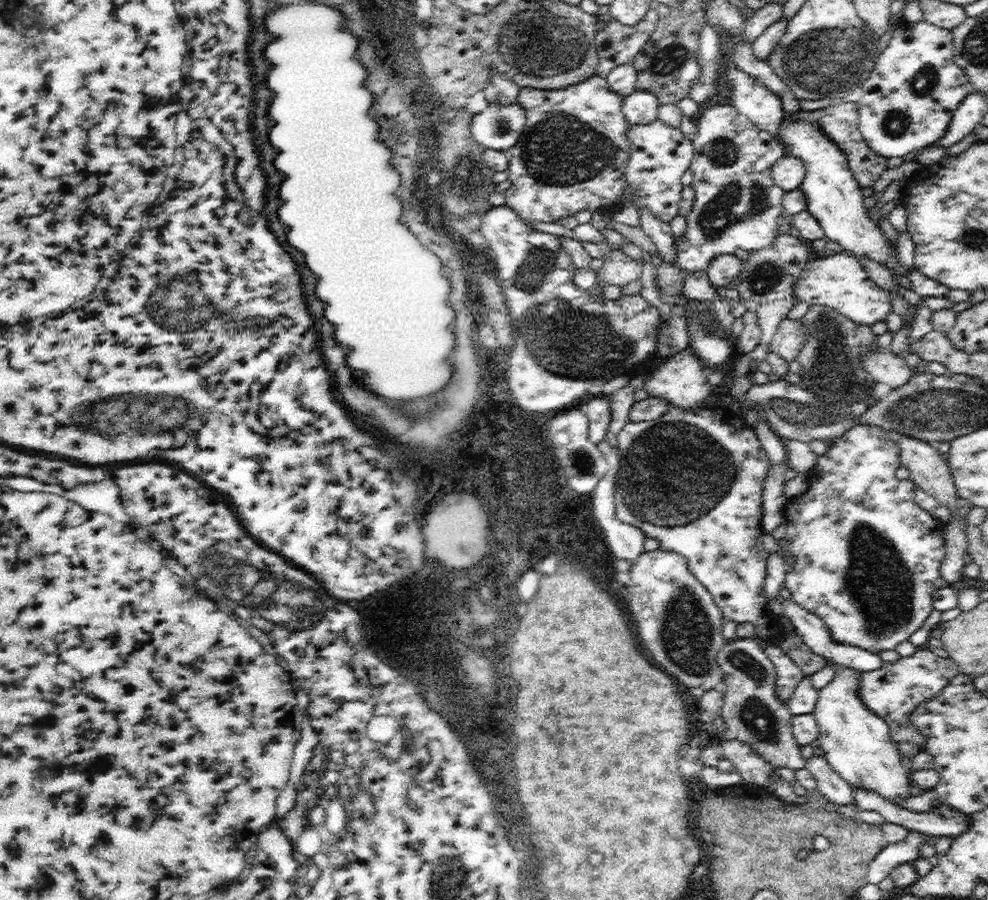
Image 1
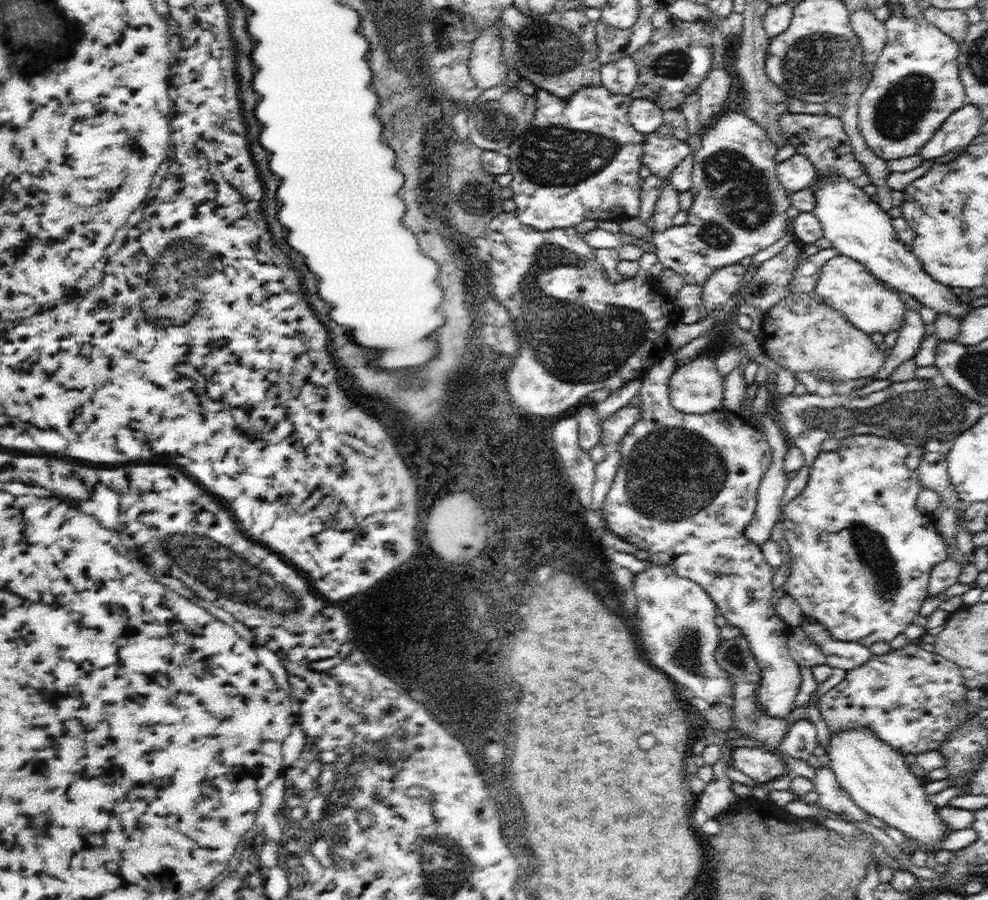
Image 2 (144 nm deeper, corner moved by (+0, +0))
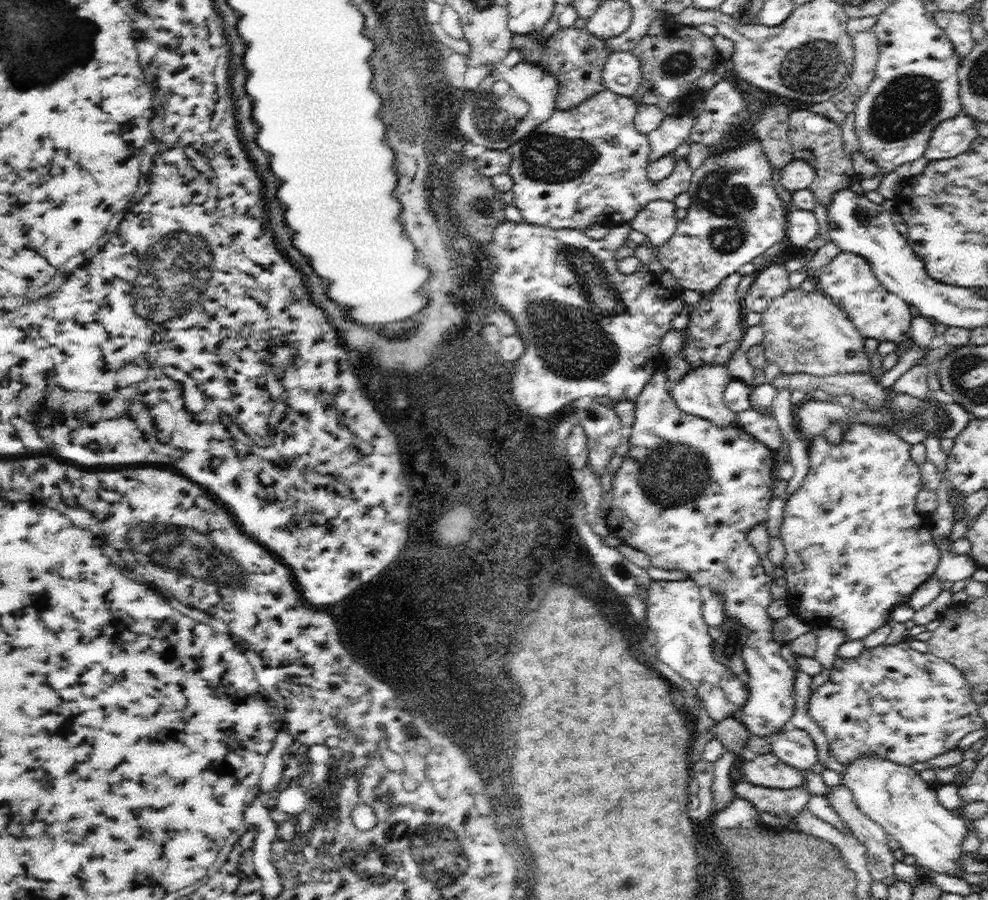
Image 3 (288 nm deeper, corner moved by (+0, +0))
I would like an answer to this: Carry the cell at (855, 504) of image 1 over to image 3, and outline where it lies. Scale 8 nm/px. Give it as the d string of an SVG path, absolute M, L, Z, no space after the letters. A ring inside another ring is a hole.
M853 424L847 434L843 434L843 440L839 446L829 446L823 436L813 438L809 444L809 472L801 480L801 486L795 490L795 494L787 496L783 506L783 520L779 526L779 538L785 546L785 560L781 564L785 572L785 584L787 584L787 604L791 606L793 614L805 620L811 626L823 626L823 628L837 628L845 634L845 640L865 640L869 634L873 634L877 628L889 626L889 614L907 604L911 594L917 590L919 584L923 584L927 578L933 576L937 564L939 564L939 548L935 548L933 542L933 524L931 518L925 514L917 514L915 508L915 496L923 490L919 482L919 466L909 458L909 444L903 442L897 434L891 430L879 430L873 426L861 426Z

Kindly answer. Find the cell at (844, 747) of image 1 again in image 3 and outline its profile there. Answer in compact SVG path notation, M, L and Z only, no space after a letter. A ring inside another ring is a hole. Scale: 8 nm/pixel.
M869 752L849 760L849 764L843 764L843 768L843 774L839 774L841 784L849 788L857 810L883 826L885 832L899 842L905 856L915 856L919 870L927 866L935 872L951 876L959 868L957 858L963 856L961 844L967 836L965 820L941 806L937 800L937 790L929 788L919 778L919 772L911 770L911 766L903 766Z

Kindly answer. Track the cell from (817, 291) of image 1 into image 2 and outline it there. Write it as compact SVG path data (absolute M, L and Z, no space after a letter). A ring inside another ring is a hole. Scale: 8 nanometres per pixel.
M835 256L825 262L811 294L815 294L813 298L829 306L831 310L837 310L839 314L843 314L855 328L867 334L871 332L887 334L893 330L897 332L899 326L903 324L905 304L897 298L897 294L877 284L877 278L861 262L855 262L853 258L847 258L847 256Z

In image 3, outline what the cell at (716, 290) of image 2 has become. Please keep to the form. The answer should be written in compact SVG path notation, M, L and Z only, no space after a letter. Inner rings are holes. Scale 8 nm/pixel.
M729 274L727 278L723 278L713 292L709 292L709 298L699 304L697 310L693 310L689 314L689 324L687 324L687 340L683 346L683 354L687 356L691 368L703 366L703 364L717 364L717 366L725 366L727 360L731 358L731 354L737 350L737 346L741 344L745 326L741 326L743 320L743 308L741 308L741 298L735 296L737 292L737 284L743 276L741 274Z

